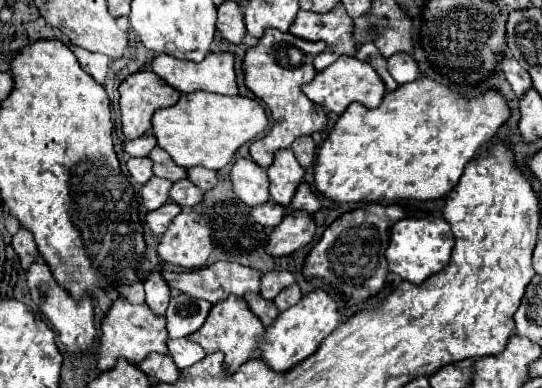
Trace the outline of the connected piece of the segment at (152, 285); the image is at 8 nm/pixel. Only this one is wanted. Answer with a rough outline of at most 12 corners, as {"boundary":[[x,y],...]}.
{"boundary":[[163,267],[143,281],[145,303],[165,315],[171,287],[163,279]]}

